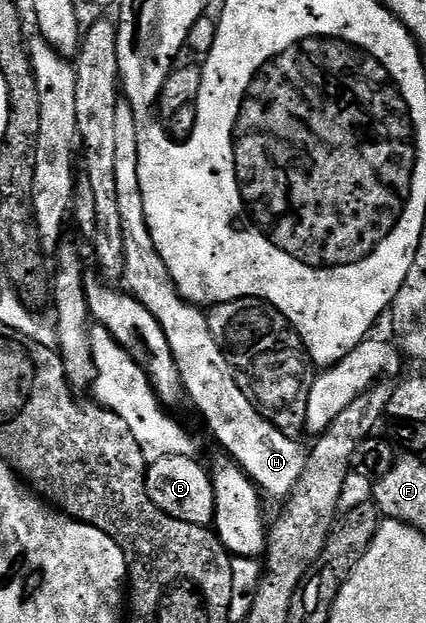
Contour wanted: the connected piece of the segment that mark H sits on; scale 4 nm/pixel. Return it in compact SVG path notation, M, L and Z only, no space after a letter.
M124 100L119 101L116 108L116 192L118 194L117 206L120 208L121 227L124 232L124 256L126 260L126 274L124 286L129 293L138 299L160 324L164 336L168 340L168 348L172 348L172 356L176 360L176 368L180 372L182 389L185 397L202 413L208 429L214 433L214 438L227 450L229 457L238 463L238 467L246 473L251 482L258 487L263 495L271 494L274 498L285 500L296 488L300 476L306 467L306 454L298 447L299 443L293 438L284 436L269 420L265 413L256 409L250 403L250 397L242 389L234 369L226 353L216 344L210 331L210 319L194 303L186 301L180 296L164 260L160 260L160 252L156 244L152 244L152 232L148 228L148 220L144 216L144 196L140 192L140 152L138 151L138 129L132 108Z

